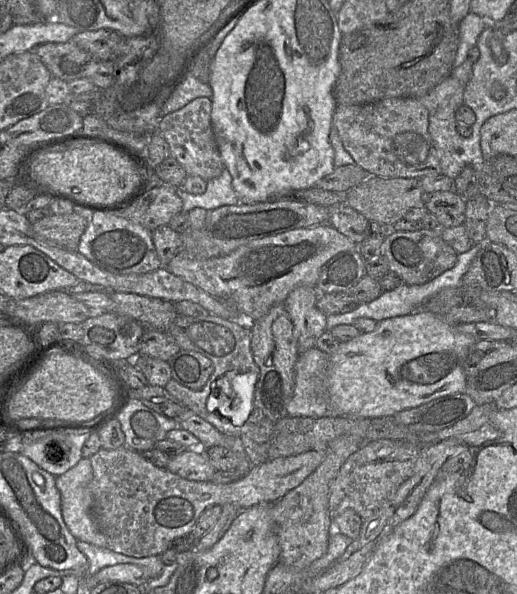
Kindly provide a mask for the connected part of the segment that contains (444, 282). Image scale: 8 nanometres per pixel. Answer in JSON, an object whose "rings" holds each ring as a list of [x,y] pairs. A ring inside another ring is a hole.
{"rings":[[[473,244],[470,250],[467,252],[458,254],[457,262],[451,269],[445,271],[438,277],[434,278],[433,280],[422,284],[422,285],[406,285],[400,284],[396,288],[384,291],[377,299],[369,302],[369,303],[362,303],[360,304],[355,310],[342,313],[342,314],[332,314],[327,316],[327,326],[326,331],[330,331],[337,325],[342,324],[353,324],[354,321],[360,317],[366,317],[374,319],[375,321],[379,322],[384,319],[389,319],[393,317],[399,317],[404,315],[409,315],[410,313],[419,309],[420,305],[431,298],[432,296],[438,294],[442,290],[448,288],[458,288],[462,284],[462,279],[465,273],[467,272],[472,260],[474,259],[475,255],[481,249],[481,244]]]}

